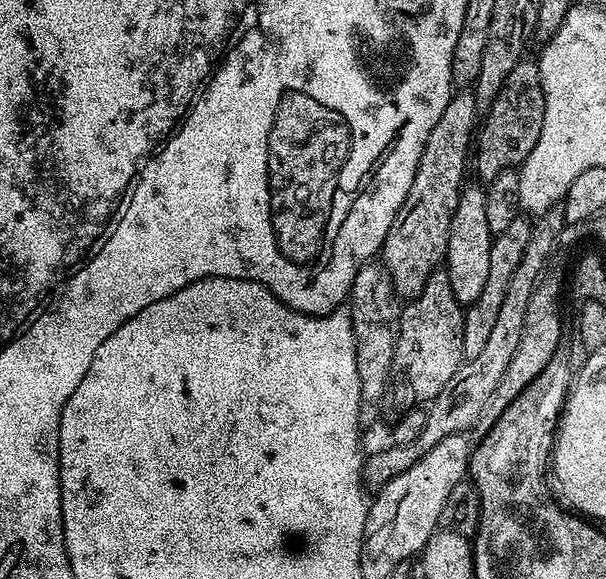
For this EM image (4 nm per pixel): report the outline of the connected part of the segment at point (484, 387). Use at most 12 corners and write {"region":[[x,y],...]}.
{"region":[[551,206],[523,258],[483,350],[428,405],[423,434],[365,456],[379,490],[443,438],[468,433],[523,334],[527,302],[565,229]]}

